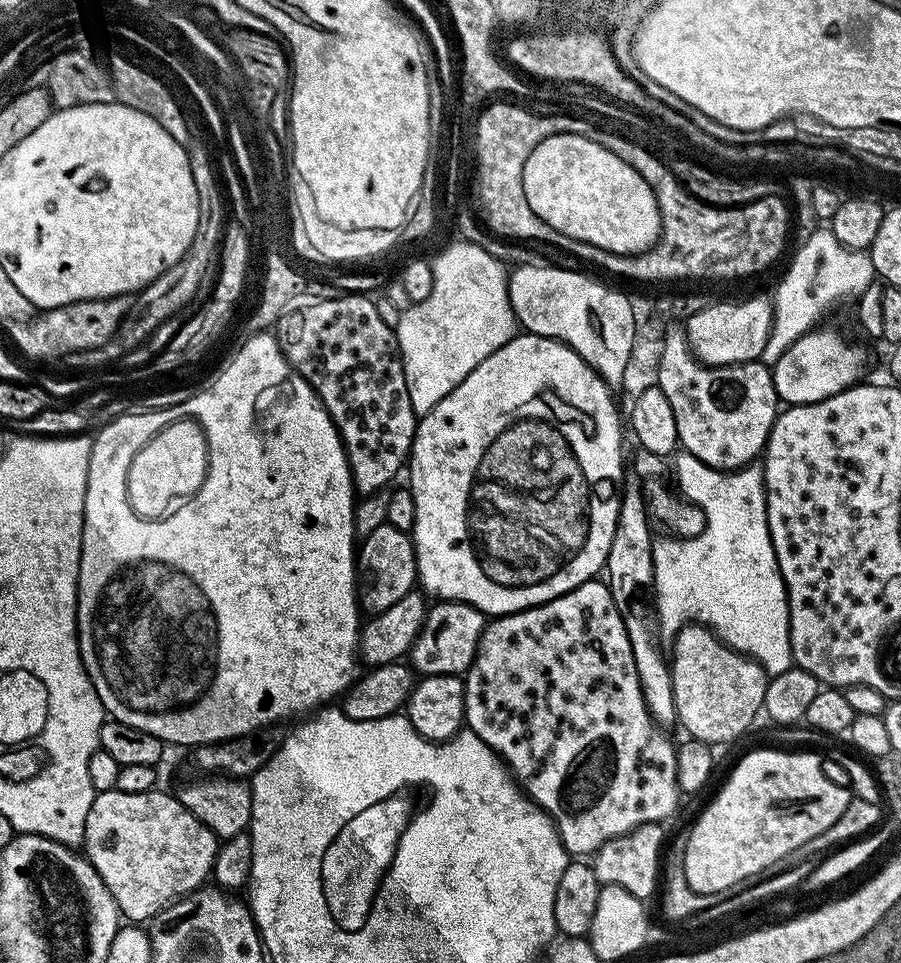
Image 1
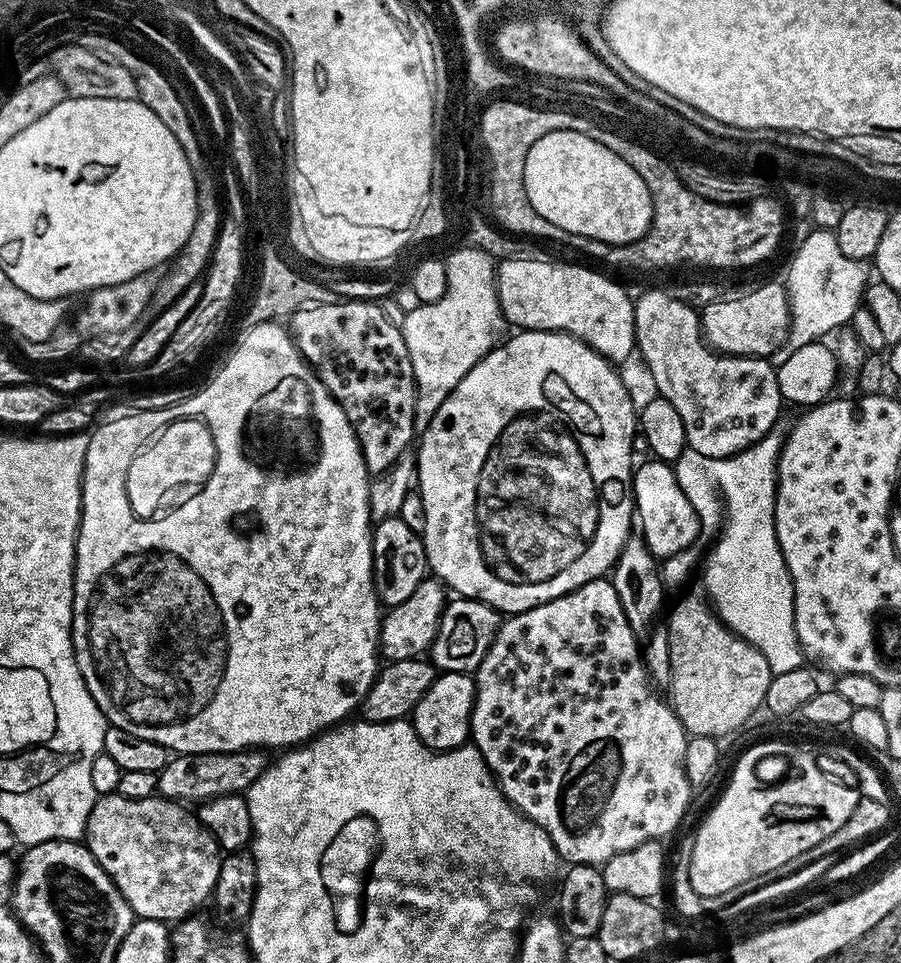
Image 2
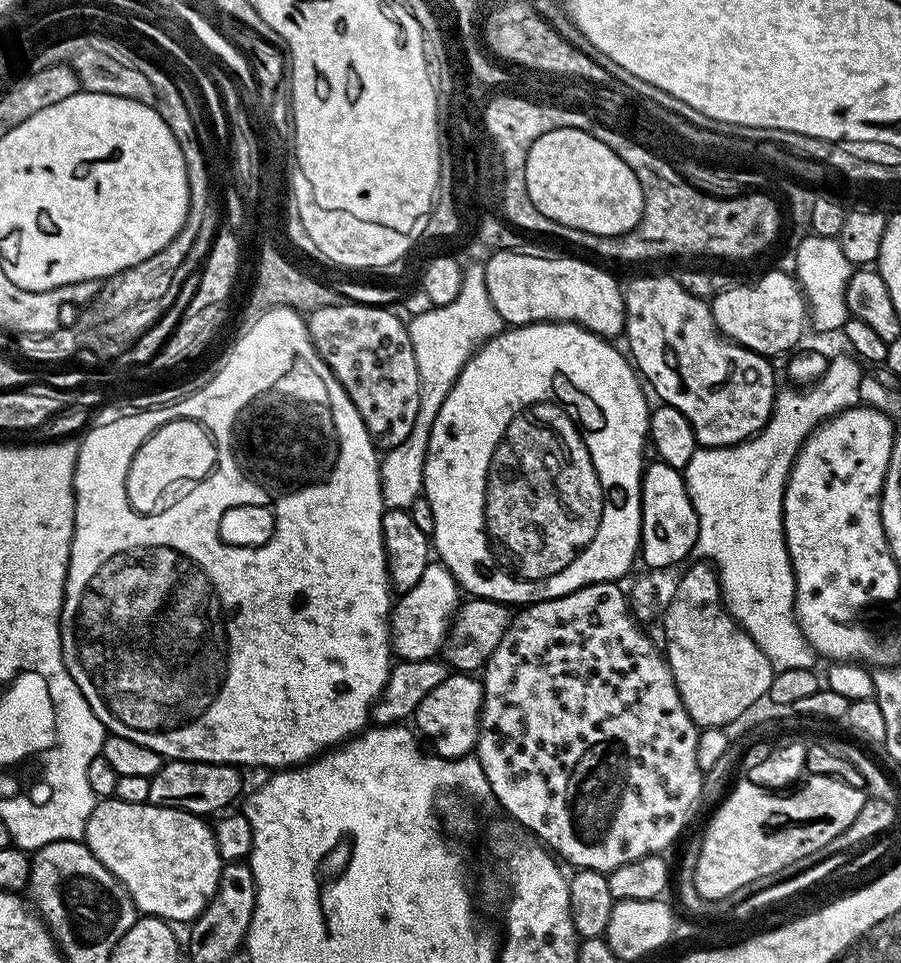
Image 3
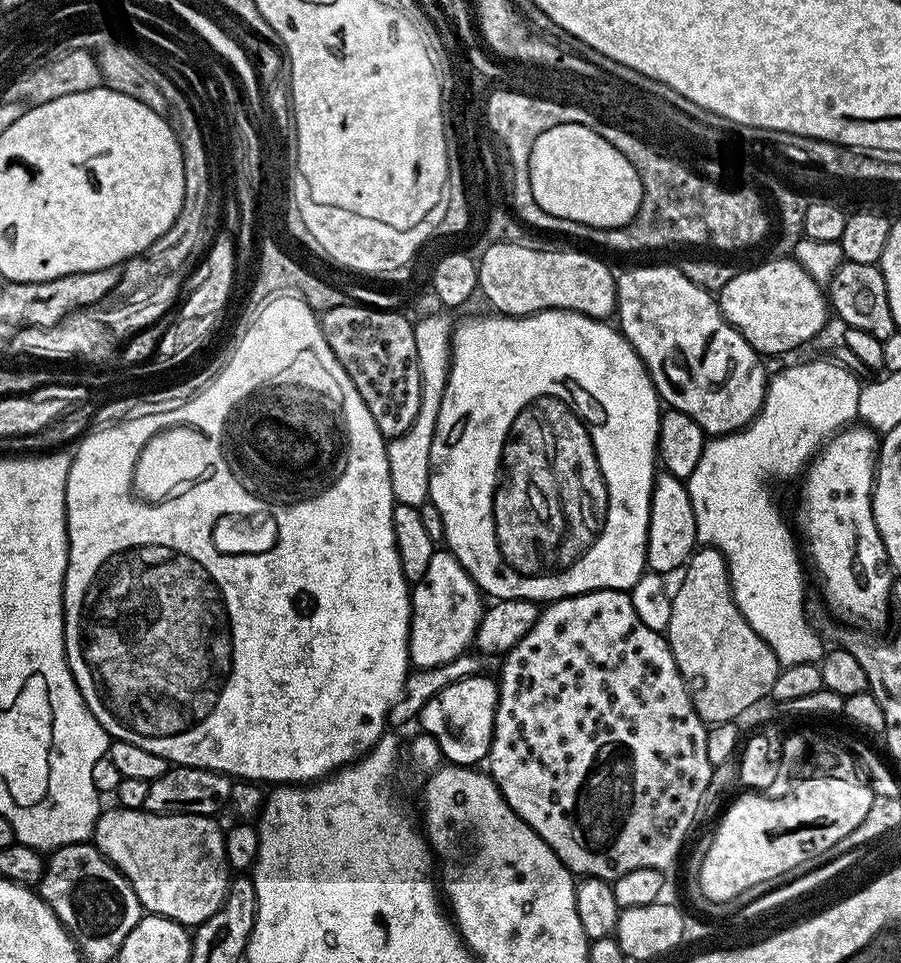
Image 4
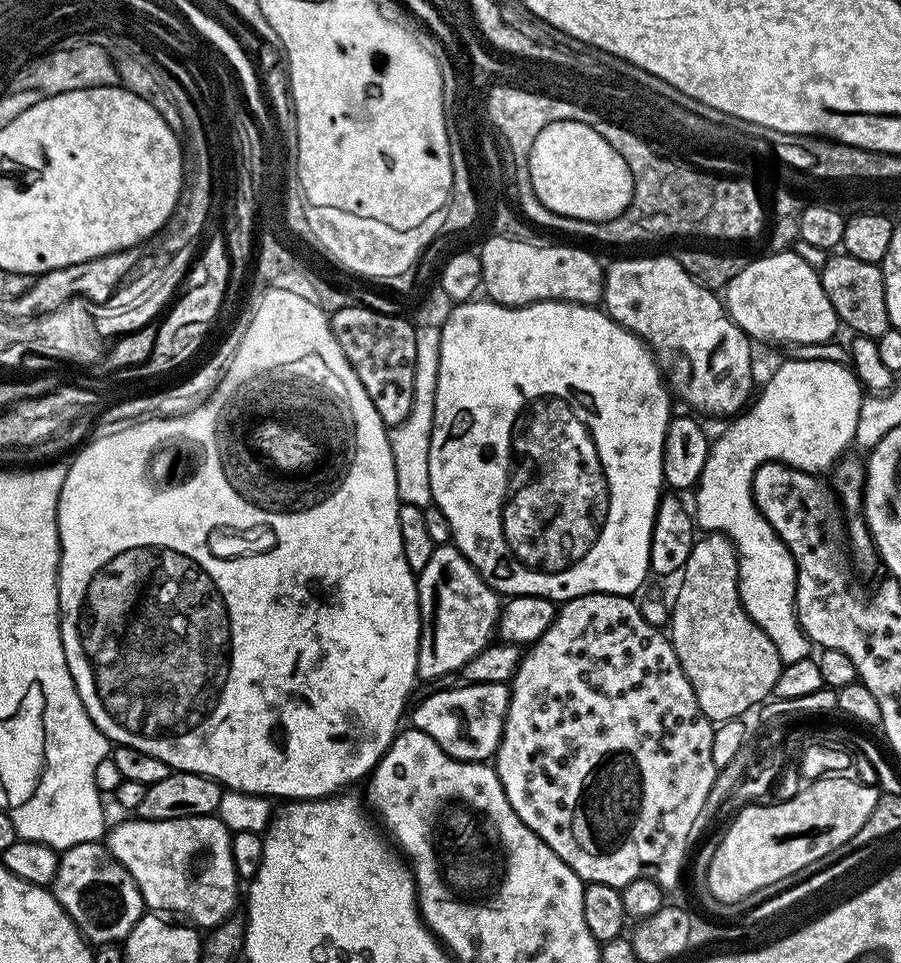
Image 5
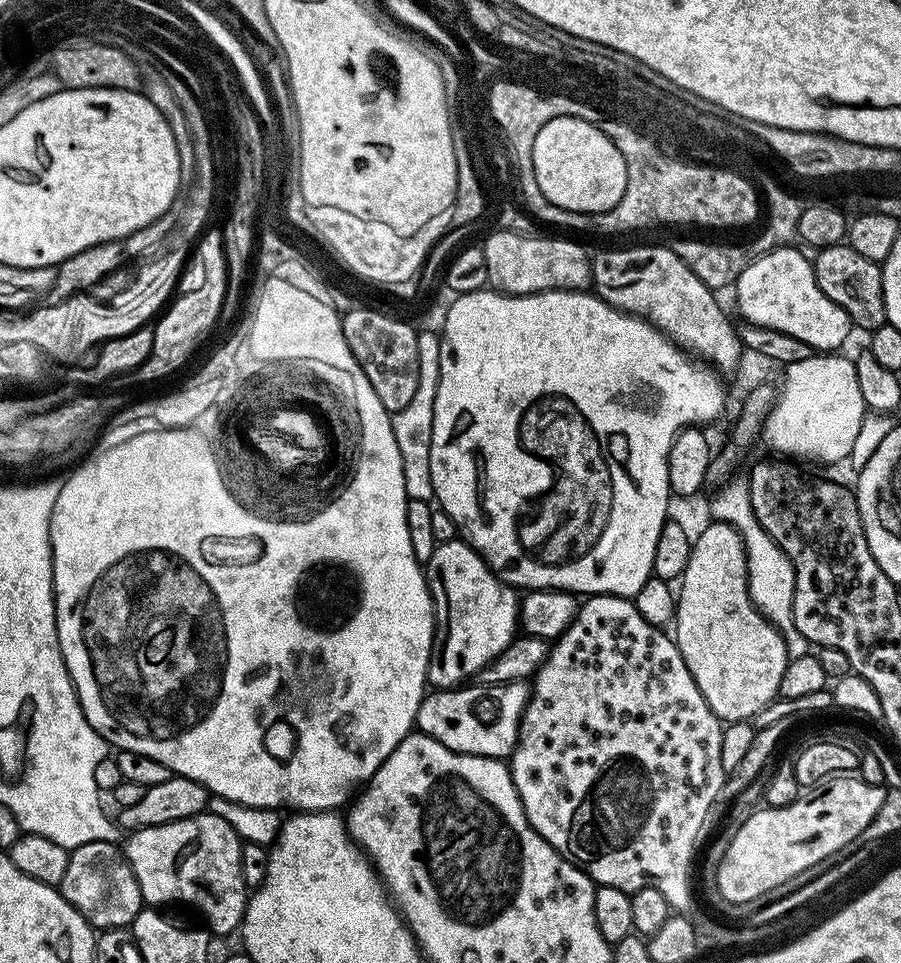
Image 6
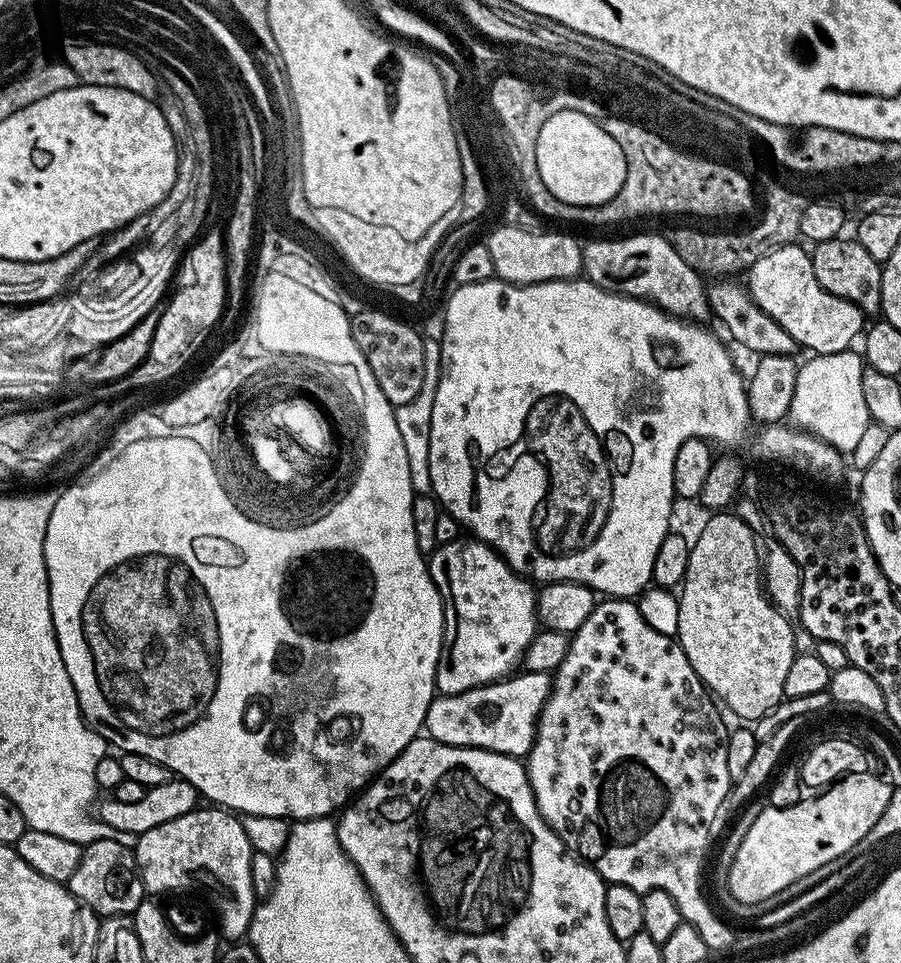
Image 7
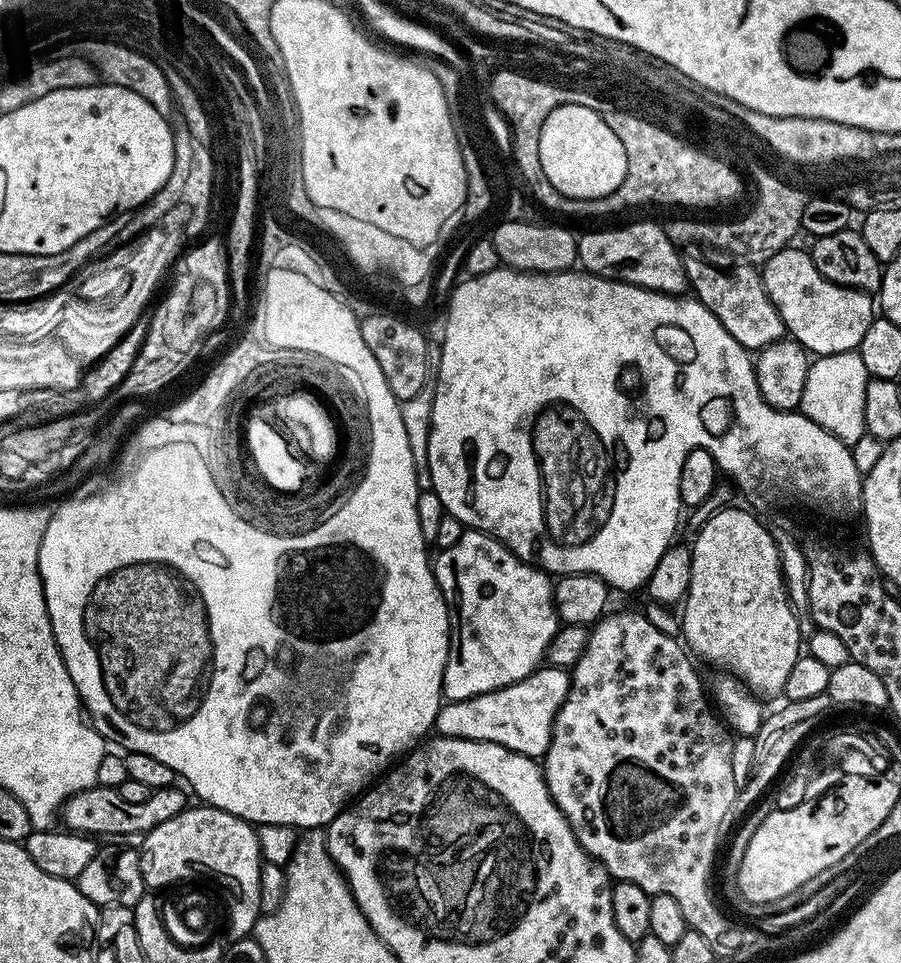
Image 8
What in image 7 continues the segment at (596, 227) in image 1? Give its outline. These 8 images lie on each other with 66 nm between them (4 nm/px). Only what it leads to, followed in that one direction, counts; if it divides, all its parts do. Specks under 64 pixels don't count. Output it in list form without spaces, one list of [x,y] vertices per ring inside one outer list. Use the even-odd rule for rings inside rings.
[[[562,110],[546,121],[538,133],[536,157],[546,190],[570,206],[602,206],[622,190],[622,182],[630,179],[622,146],[597,120],[574,110]]]

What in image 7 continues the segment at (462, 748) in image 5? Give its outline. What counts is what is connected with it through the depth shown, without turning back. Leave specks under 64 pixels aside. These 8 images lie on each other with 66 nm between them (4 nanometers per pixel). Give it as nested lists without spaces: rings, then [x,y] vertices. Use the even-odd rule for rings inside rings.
[[[521,671],[519,675],[453,696],[437,695],[430,702],[430,710],[426,710],[423,731],[432,739],[455,748],[481,748],[517,758],[527,757],[536,741],[536,723],[540,711],[548,701],[551,675],[526,671]]]

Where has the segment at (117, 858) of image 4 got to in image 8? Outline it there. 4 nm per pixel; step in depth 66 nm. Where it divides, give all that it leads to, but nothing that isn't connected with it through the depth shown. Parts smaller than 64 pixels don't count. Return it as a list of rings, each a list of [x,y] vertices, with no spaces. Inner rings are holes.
[[[189,806],[184,809],[184,811],[179,812],[174,818],[170,818],[170,822],[162,822],[162,826],[154,826],[154,830],[143,833],[142,841],[144,840],[144,845],[139,845],[138,851],[140,853],[140,865],[142,866],[142,878],[144,879],[145,889],[156,890],[152,888],[164,888],[167,889],[169,886],[176,886],[179,880],[209,880],[212,884],[217,884],[218,887],[224,891],[224,900],[222,896],[222,904],[226,909],[226,928],[228,924],[229,937],[232,940],[243,940],[245,938],[251,937],[256,931],[256,924],[260,921],[262,915],[260,911],[260,891],[258,890],[258,878],[260,877],[260,847],[258,846],[258,838],[256,837],[256,828],[253,827],[249,821],[242,819],[241,816],[235,816],[230,814],[226,810],[221,808],[214,808],[211,806],[199,806],[200,808],[195,808],[195,806]]]

